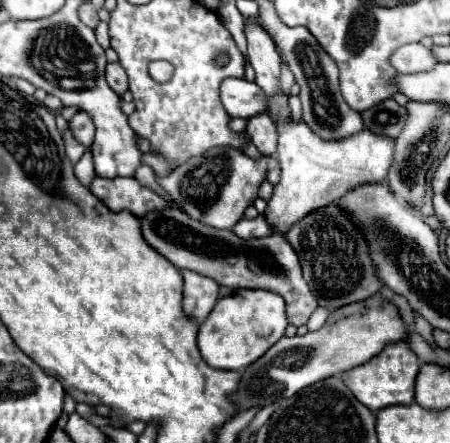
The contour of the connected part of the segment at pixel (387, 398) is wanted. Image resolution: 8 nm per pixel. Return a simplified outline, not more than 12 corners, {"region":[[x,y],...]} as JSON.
{"region":[[388,345],[340,375],[370,411],[414,401],[420,361]]}

